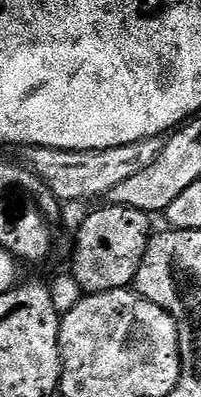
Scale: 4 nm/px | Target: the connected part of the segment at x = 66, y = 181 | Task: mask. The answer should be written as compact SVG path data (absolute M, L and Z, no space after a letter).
M144 138L135 140L133 144L102 150L56 150L46 146L31 146L24 151L24 161L55 192L62 204L68 204L81 202L84 198L104 199L111 188L123 184L123 180L143 172L143 168L159 160L162 145L161 138Z

